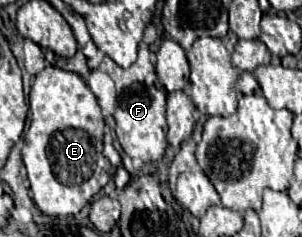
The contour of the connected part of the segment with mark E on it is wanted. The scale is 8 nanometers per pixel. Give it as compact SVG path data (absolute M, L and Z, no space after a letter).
M45 68L29 92L31 126L23 136L23 164L37 208L47 216L77 214L109 180L111 164L103 156L103 114L85 80L75 72Z

